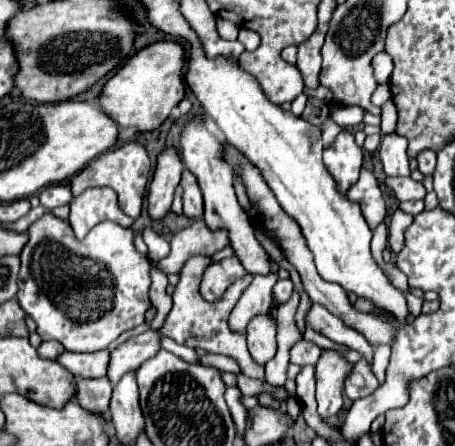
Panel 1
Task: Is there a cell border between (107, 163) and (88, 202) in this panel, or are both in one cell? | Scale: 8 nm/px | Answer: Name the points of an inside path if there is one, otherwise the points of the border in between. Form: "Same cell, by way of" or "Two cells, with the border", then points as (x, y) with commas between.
Two cells, with the border (73, 198), (77, 198), (90, 188), (111, 188), (117, 194), (118, 204), (122, 212), (135, 219)

